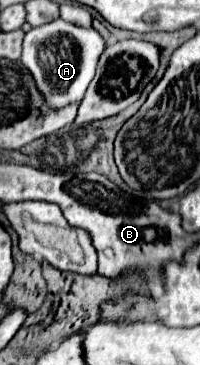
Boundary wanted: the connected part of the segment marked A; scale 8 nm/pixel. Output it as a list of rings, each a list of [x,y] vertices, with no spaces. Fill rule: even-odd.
[[[57,19],[57,21],[51,21],[49,25],[33,27],[25,35],[21,63],[33,75],[35,85],[45,99],[45,105],[51,111],[59,111],[83,99],[103,49],[105,49],[105,41],[93,27],[81,29],[77,25],[69,25],[63,19]]]

